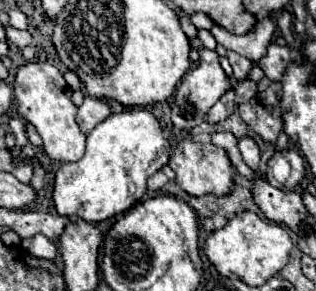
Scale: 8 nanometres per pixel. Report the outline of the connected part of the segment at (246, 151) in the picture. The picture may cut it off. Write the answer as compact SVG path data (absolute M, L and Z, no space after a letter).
M240 137L238 139L238 149L240 149L242 159L246 161L246 165L250 169L258 167L258 171L262 171L260 169L260 149L258 149L258 143L252 137Z

